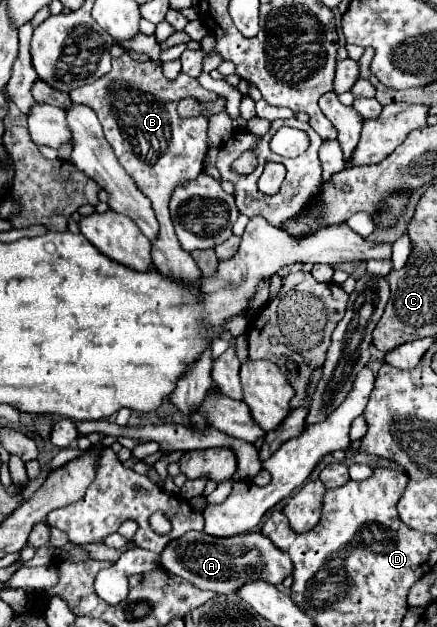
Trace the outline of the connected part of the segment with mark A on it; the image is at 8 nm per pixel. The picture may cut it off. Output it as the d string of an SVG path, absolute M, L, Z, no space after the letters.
M189 531L165 547L161 553L161 563L167 571L191 581L199 589L209 589L219 595L233 595L241 585L245 585L245 581L263 579L271 585L279 585L285 581L285 577L293 575L293 561L289 555L279 551L261 533L215 539L199 531Z

